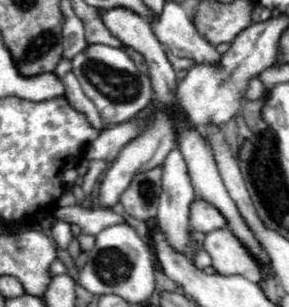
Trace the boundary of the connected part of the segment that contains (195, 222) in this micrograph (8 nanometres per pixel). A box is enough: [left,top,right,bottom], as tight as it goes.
[189,199,227,233]

